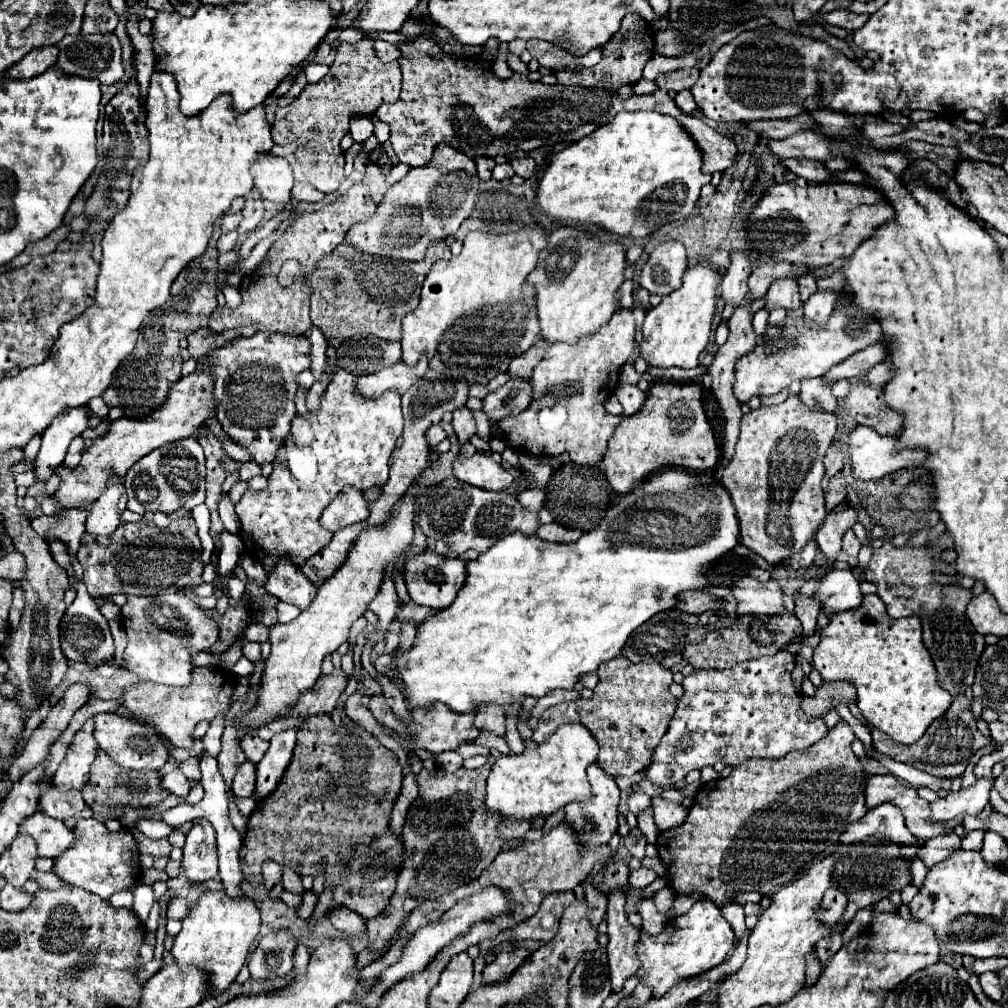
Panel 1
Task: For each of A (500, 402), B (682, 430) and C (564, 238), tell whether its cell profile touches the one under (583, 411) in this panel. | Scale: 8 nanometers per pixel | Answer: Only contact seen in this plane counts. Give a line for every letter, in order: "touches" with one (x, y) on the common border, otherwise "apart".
A: touches (524, 408)
B: touches (609, 439)
C: touches (585, 336)

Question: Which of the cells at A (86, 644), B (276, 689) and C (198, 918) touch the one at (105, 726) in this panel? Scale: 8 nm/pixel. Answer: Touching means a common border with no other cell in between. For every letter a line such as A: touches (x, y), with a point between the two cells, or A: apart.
A: apart
B: apart
C: apart

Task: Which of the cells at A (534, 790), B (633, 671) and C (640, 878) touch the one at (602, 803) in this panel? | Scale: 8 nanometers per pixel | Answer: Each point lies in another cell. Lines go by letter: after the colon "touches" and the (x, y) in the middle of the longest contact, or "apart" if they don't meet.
A: touches (589, 786)
B: touches (604, 770)
C: apart

